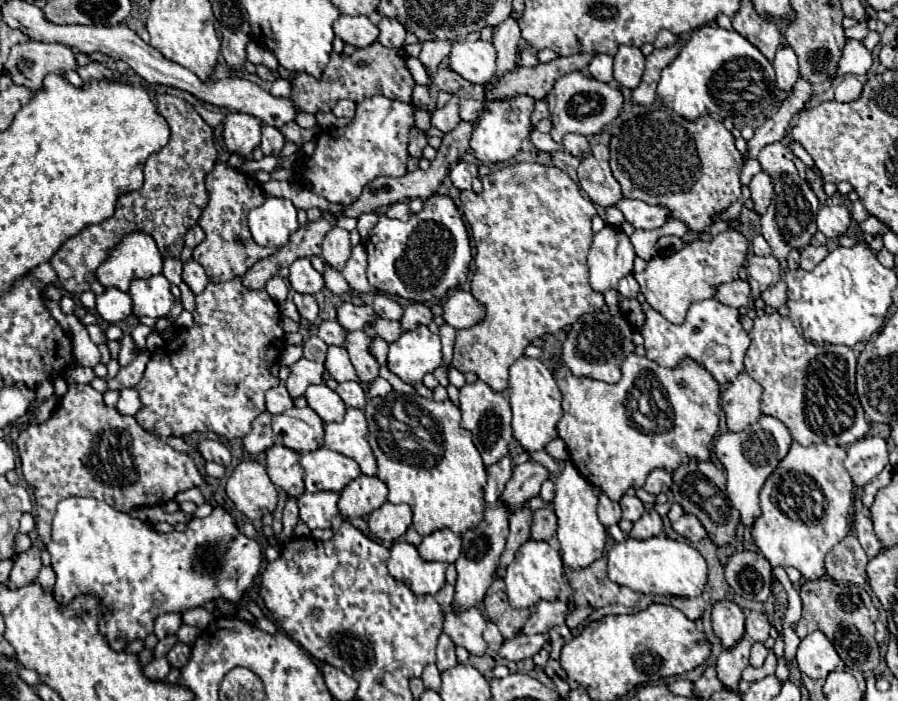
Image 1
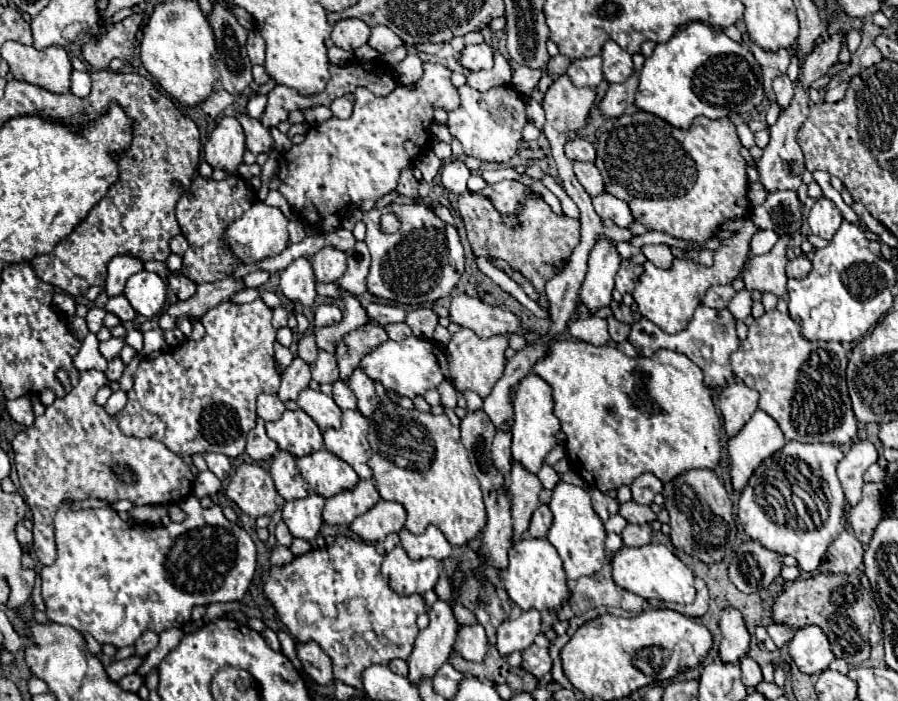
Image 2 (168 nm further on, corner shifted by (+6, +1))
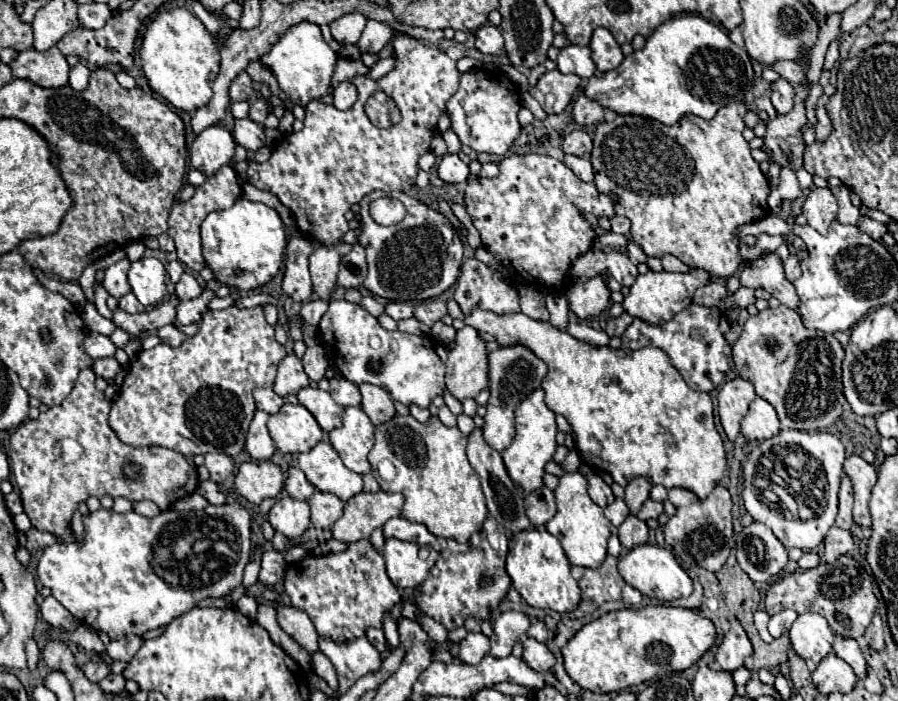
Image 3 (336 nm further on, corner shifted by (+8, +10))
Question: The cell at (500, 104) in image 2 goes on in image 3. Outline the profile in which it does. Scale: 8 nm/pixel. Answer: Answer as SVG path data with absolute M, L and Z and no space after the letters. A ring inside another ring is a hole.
M471 70L461 74L459 90L447 102L447 114L451 118L451 130L459 136L461 144L471 146L475 152L487 152L503 156L521 132L517 114L521 110L521 98L517 86L501 72Z

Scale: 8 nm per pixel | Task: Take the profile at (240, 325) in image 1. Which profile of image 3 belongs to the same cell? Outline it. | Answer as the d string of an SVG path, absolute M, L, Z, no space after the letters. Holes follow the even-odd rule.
M255 306L255 308L225 308L225 310L209 310L205 316L203 316L203 322L197 330L195 336L191 336L187 342L183 342L181 346L177 348L171 348L167 344L159 344L151 350L141 350L137 354L137 358L131 362L131 368L127 372L127 378L119 390L119 396L117 400L113 402L111 406L111 414L109 414L109 424L111 428L115 430L115 434L125 442L125 444L131 444L131 446L149 446L149 444L155 444L155 446L165 446L165 448L171 448L171 450L177 450L181 452L183 456L195 456L195 454L207 454L207 452L223 452L227 456L235 456L241 452L243 444L245 444L245 434L249 430L249 424L253 420L253 414L255 414L255 400L253 400L253 390L257 386L273 386L275 382L275 376L277 376L277 364L287 356L287 350L285 346L281 346L275 336L273 336L273 328L267 324L265 320L265 306Z

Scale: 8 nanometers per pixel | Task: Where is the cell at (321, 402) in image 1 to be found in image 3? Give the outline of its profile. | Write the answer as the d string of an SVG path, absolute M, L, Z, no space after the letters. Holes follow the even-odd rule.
M305 386L305 388L299 390L297 398L299 398L299 402L315 416L315 420L319 422L319 426L321 426L325 432L341 426L343 408L329 396L329 392L321 390L321 388Z

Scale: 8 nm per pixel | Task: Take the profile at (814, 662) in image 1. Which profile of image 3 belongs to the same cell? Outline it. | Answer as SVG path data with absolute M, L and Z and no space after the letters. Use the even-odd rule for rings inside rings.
M807 612L797 616L789 630L789 636L793 650L803 660L813 660L815 664L819 664L827 654L833 652L835 636L829 630L825 618L819 614Z

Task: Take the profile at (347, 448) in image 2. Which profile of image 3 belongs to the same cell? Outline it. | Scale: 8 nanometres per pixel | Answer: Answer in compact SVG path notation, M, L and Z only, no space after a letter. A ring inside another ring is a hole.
M349 406L343 412L343 424L329 432L331 446L339 452L343 464L357 474L371 472L367 456L375 442L373 430L369 416L359 406Z

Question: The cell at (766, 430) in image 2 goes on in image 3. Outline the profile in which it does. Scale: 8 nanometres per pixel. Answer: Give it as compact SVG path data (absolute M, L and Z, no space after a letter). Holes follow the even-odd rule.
M755 398L747 416L741 422L741 436L745 442L763 442L779 434L779 418L775 408L763 398Z

